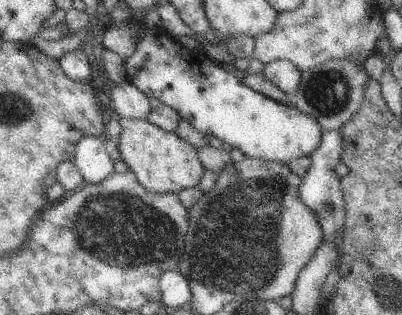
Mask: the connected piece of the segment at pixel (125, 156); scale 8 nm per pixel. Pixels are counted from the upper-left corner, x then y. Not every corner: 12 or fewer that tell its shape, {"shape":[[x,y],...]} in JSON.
{"shape":[[118,118],[119,151],[150,192],[198,186],[197,148],[148,119]]}

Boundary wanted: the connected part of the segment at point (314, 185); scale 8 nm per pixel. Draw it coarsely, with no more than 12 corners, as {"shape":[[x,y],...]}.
{"shape":[[343,130],[323,134],[299,186],[316,213],[323,242],[345,223],[341,179],[335,168]]}

